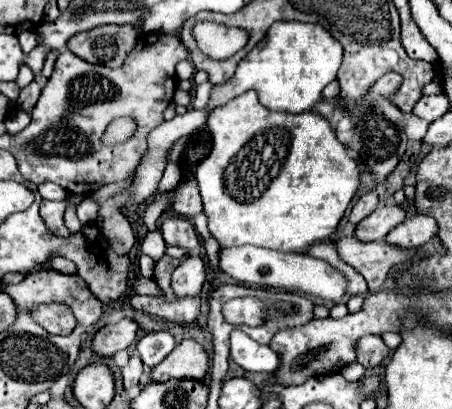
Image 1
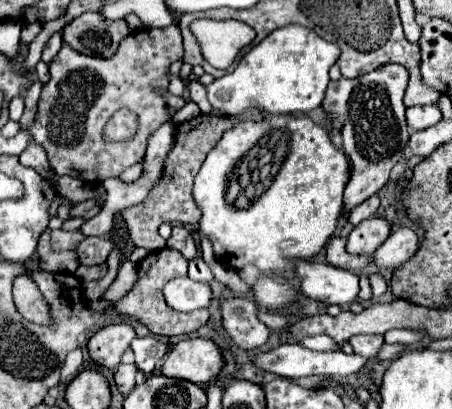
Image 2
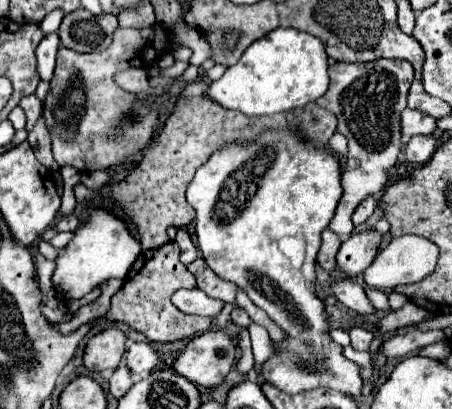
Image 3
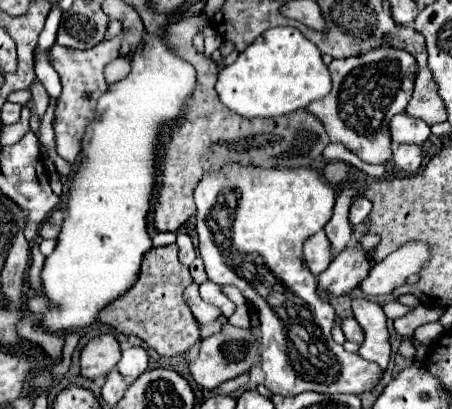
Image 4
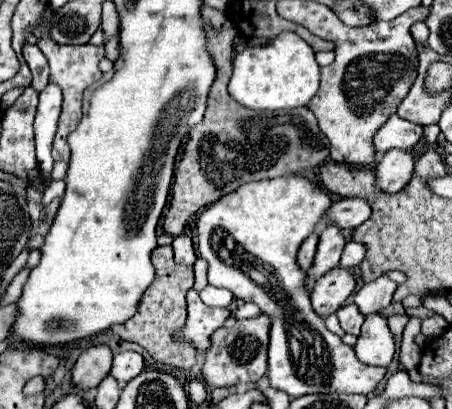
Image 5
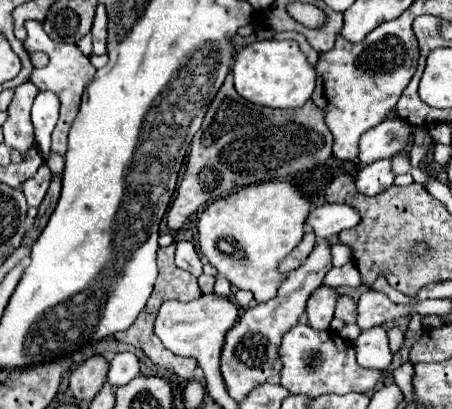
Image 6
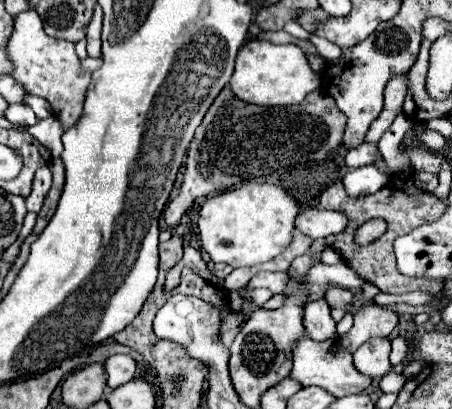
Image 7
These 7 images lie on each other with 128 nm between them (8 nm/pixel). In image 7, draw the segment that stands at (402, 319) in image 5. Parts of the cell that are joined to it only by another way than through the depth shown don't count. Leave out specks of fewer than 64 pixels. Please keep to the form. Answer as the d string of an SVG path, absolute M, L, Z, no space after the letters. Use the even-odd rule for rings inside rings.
M394 338L392 340L392 352L390 352L390 362L398 364L406 356L406 340L404 338Z

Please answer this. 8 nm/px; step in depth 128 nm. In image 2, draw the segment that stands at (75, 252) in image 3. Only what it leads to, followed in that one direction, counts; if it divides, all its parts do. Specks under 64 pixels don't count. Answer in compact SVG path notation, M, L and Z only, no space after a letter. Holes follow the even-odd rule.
M84 238L76 248L78 260L86 266L106 262L110 250L112 250L112 242L108 238Z

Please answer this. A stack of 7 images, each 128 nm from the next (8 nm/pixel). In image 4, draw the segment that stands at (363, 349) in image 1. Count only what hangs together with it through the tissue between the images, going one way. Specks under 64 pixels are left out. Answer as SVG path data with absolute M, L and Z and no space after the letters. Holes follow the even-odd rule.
M344 318L342 320L342 332L346 336L346 340L362 344L364 342L364 330L360 328L360 324L354 318Z

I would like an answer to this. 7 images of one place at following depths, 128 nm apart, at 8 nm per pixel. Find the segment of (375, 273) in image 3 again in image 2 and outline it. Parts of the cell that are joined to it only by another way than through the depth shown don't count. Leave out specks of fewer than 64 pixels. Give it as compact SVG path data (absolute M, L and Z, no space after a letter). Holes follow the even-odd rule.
M400 226L372 254L372 260L374 260L374 264L378 264L378 268L394 270L394 268L402 266L406 260L410 260L416 254L418 244L420 244L418 234L408 226Z

